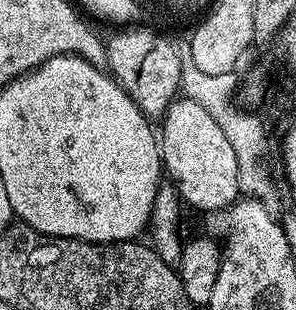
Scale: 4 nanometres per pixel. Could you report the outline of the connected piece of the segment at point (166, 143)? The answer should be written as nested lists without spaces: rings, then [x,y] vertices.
[[[179,96],[162,115],[160,125],[162,165],[181,201],[198,210],[229,211],[240,198],[236,155],[211,113],[194,100]]]

